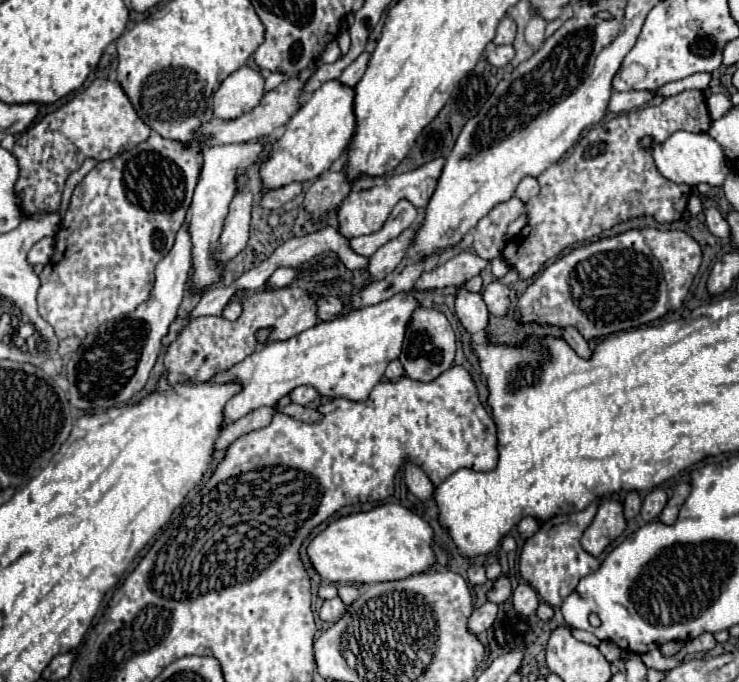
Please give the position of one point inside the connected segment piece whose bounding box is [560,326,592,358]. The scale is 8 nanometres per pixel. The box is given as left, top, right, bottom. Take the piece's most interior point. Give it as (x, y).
(571, 336)

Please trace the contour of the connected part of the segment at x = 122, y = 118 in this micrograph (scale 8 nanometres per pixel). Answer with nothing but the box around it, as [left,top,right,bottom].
[12,78,152,216]

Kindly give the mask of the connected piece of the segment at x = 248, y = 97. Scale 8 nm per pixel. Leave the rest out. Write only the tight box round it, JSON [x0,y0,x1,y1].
[214,66,264,120]

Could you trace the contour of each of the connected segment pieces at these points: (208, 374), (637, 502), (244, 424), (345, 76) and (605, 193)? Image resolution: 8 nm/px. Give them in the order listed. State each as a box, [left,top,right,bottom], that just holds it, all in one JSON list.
[[164,286,318,384],[624,492,642,520],[216,396,290,450],[340,50,370,86],[502,90,710,280]]

